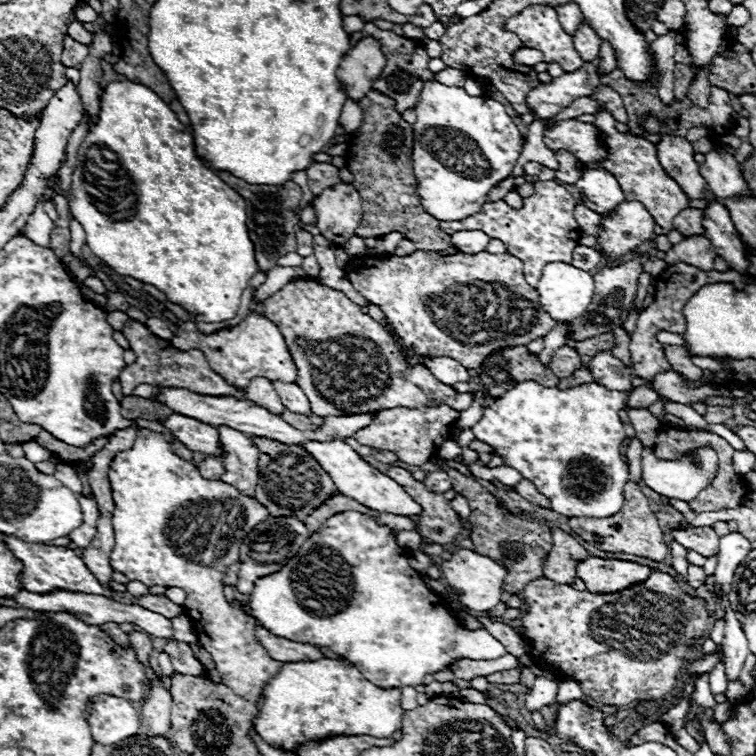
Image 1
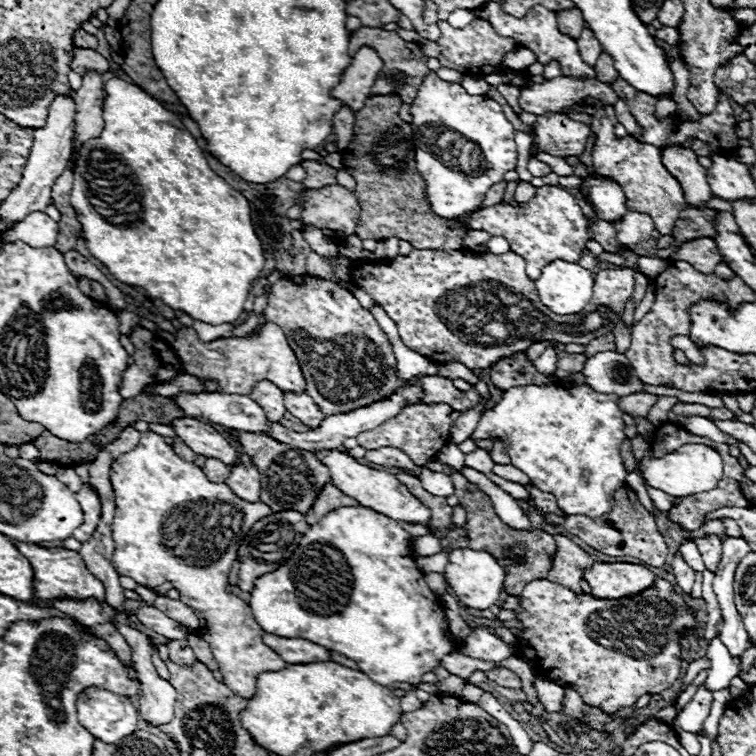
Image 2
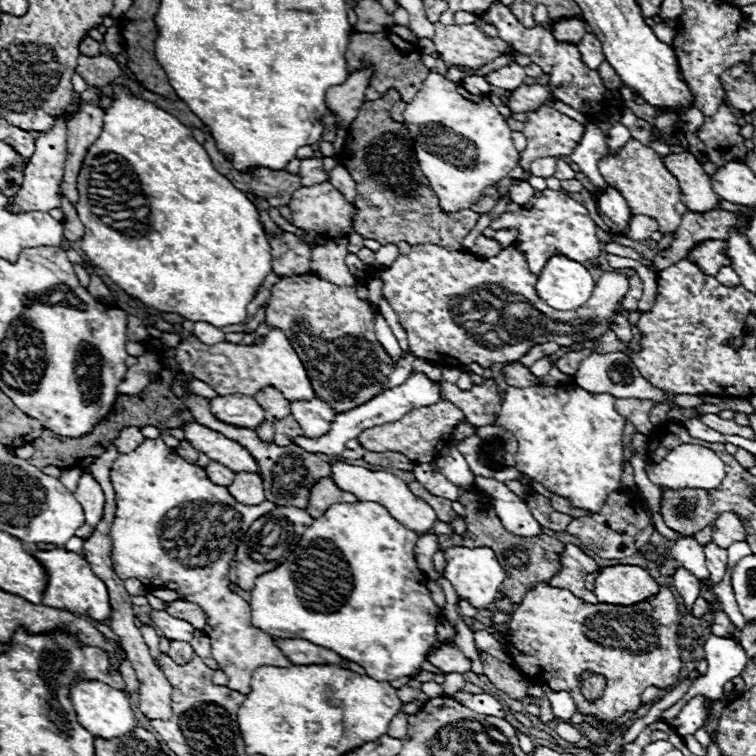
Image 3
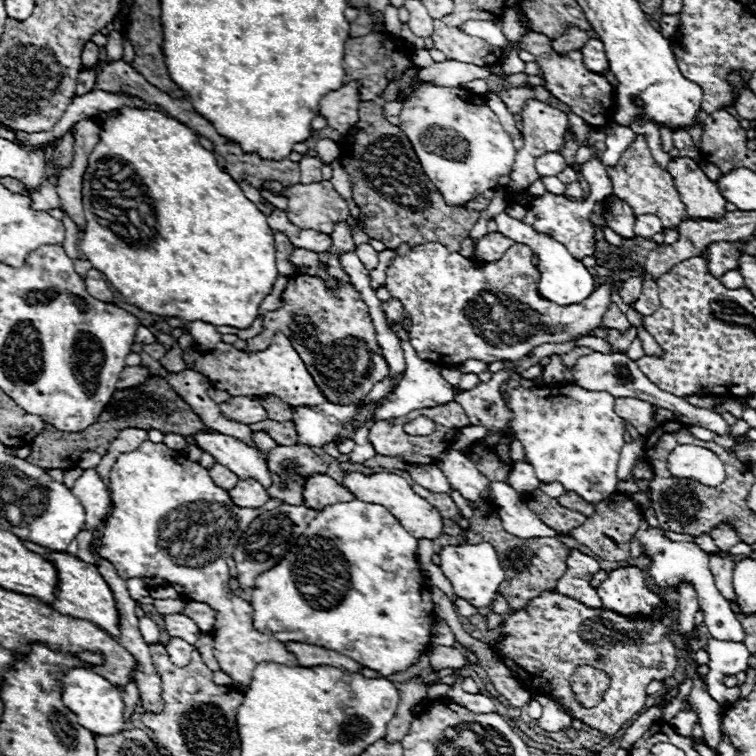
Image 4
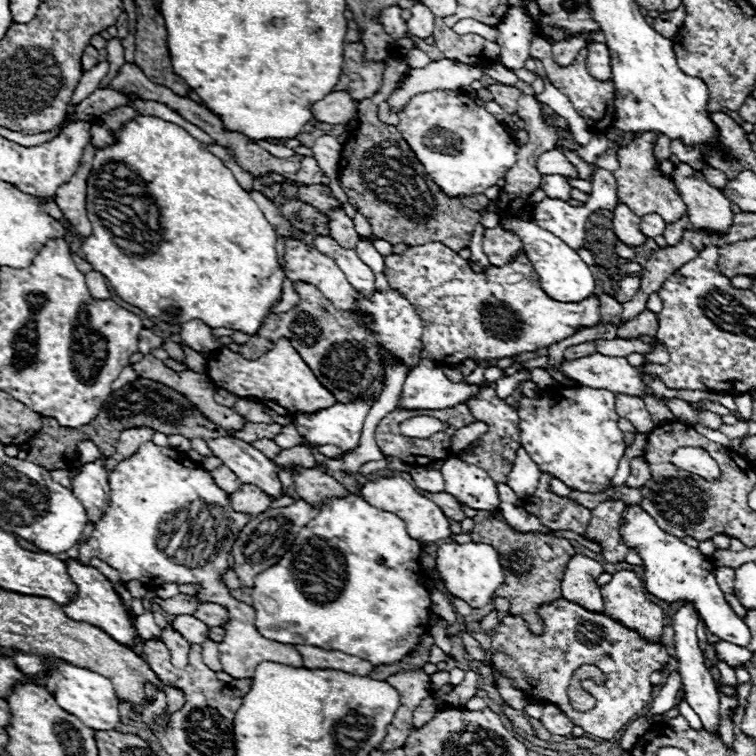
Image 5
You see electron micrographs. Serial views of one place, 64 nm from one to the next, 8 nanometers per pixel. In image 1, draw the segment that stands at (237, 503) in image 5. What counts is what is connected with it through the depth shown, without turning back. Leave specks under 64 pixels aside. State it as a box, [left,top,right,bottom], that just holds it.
[218,426,258,496]

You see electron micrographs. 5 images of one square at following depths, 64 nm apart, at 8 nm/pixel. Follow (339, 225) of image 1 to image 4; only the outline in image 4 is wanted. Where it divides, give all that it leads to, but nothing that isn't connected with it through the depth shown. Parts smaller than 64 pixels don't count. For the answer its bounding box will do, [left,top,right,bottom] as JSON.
[286,180,350,234]

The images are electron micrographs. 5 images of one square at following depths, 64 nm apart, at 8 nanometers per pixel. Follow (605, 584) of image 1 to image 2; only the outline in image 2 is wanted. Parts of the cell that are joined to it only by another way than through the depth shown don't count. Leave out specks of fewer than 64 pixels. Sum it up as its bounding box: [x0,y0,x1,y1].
[582,562,654,598]

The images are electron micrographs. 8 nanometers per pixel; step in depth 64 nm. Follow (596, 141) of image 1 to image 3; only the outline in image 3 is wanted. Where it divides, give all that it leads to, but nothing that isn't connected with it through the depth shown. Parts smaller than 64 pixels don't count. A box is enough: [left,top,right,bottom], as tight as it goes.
[520,106,584,170]

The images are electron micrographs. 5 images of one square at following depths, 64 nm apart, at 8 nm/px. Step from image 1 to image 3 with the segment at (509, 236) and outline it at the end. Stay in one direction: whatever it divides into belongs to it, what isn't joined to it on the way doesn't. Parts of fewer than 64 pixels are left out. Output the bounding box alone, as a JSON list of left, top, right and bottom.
[490,188,600,276]

